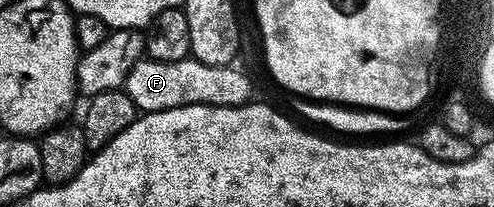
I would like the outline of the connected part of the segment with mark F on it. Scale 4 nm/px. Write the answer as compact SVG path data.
M143 57L138 63L133 65L132 71L129 72L127 77L127 82L125 84L125 90L136 107L140 112L146 113L149 111L164 111L165 109L173 109L174 107L184 107L185 105L209 105L210 107L243 107L246 103L252 102L253 95L251 95L251 79L246 75L243 71L238 71L238 66L228 65L226 67L222 67L221 65L205 65L201 62L201 60L196 59L194 57L188 57L186 59L182 59L181 61L157 61L156 59L149 59Z

